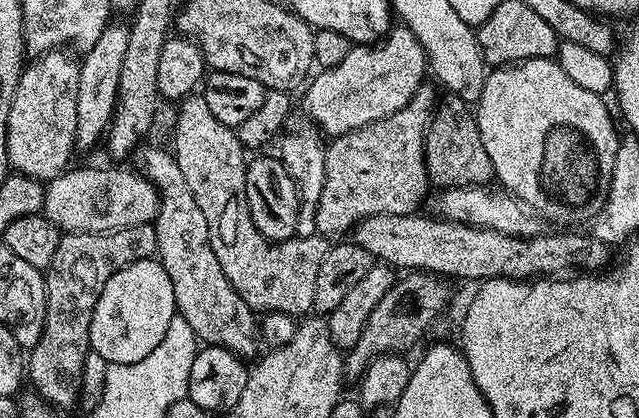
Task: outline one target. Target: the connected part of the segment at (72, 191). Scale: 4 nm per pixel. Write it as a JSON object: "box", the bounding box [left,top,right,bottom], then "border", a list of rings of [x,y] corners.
{"box":[43,169,161,233],"border":[[[74,169],[60,173],[44,187],[43,214],[64,233],[112,233],[116,229],[150,225],[156,220],[161,204],[160,195],[153,182],[128,169]]]}

